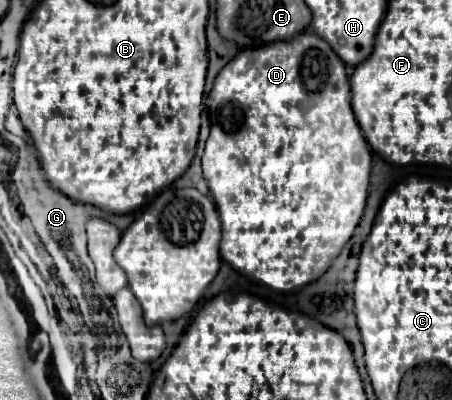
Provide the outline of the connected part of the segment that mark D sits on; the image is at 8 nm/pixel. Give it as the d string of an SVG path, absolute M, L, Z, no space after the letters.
M307 32L291 40L279 40L261 48L249 48L249 50L239 52L219 72L219 76L215 78L213 90L207 98L207 110L209 110L209 120L211 120L211 134L207 138L205 152L203 152L203 176L209 184L211 196L219 212L221 228L223 228L223 238L220 242L221 258L227 264L231 264L237 272L251 276L267 284L273 290L287 292L287 290L305 286L309 282L315 282L327 272L327 268L339 256L345 242L353 236L353 230L359 224L359 218L363 216L363 208L366 206L368 197L371 150L351 110L351 88L349 88L345 64L329 48L325 40L321 40L317 34L307 34Z

